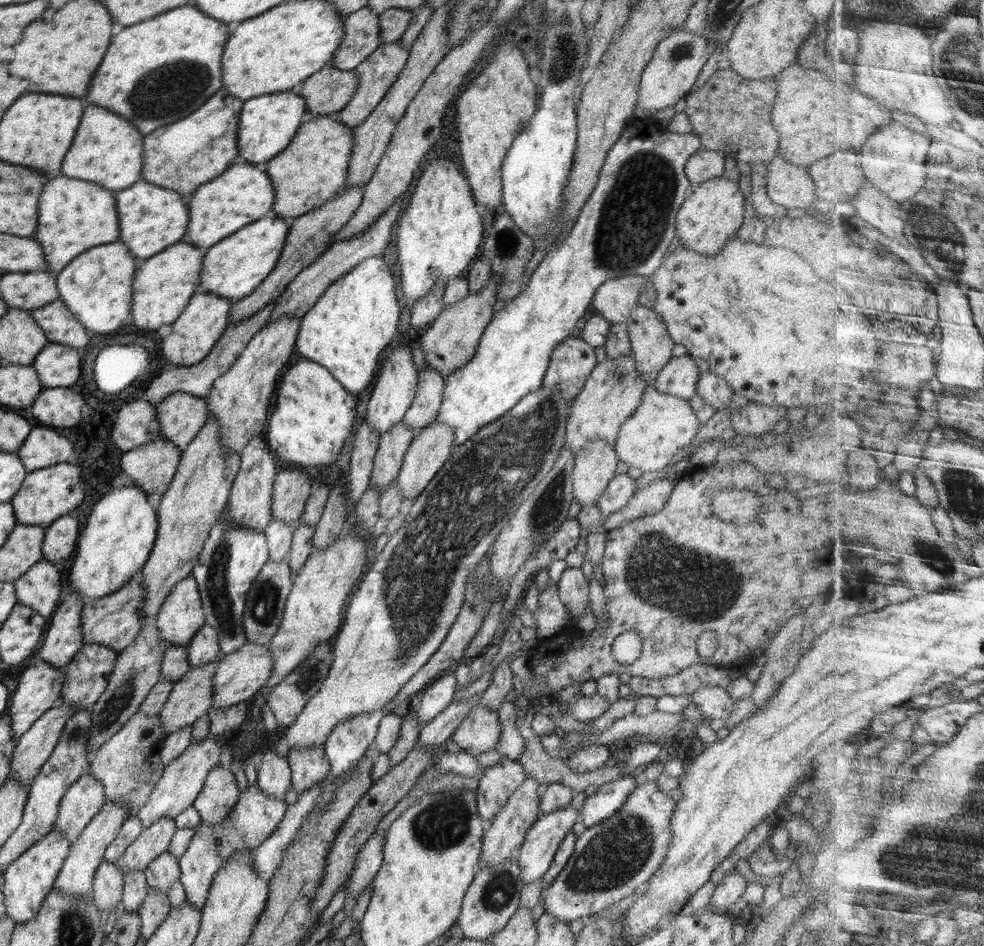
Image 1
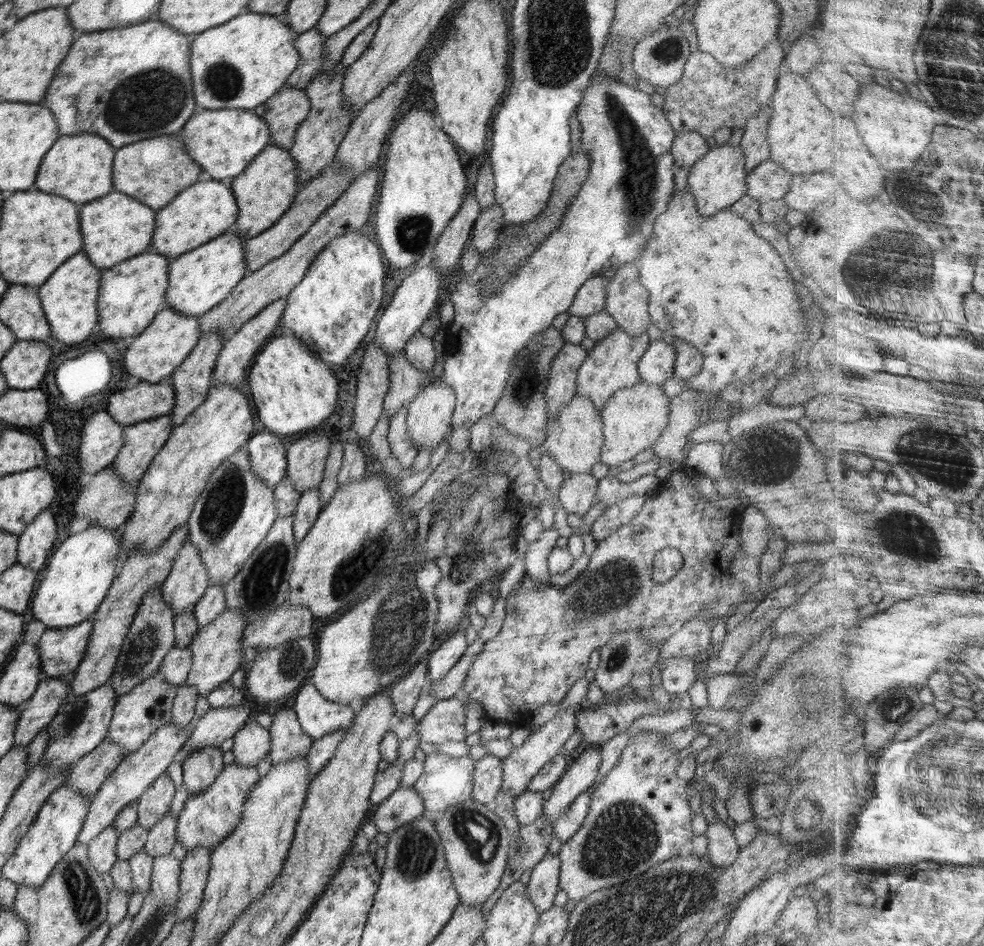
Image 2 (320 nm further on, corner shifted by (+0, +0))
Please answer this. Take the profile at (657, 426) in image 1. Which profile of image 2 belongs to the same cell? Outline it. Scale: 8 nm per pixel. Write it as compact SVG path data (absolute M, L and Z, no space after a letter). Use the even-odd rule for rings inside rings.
M641 381L614 392L600 414L604 426L600 463L608 467L620 466L623 462L632 460L639 452L652 448L660 438L670 417L670 399L660 386Z

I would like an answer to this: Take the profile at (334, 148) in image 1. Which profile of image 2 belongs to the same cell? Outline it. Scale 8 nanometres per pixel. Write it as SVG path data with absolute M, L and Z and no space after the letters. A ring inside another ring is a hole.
M274 144L263 148L242 174L229 181L239 208L232 231L240 238L249 239L270 228L290 208L301 189L298 171L297 162L291 157L288 148Z

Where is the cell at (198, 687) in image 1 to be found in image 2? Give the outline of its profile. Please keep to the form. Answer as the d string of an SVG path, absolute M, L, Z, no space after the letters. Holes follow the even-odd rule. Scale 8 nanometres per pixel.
M224 609L209 625L197 629L190 643L192 665L186 678L186 686L194 688L202 696L207 696L222 682L228 682L230 676L240 668L243 662L242 645L244 629L247 620L238 612L238 609Z

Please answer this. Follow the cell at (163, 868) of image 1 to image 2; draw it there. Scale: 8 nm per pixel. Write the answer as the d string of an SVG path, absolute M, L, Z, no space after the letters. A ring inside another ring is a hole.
M168 811L148 831L147 841L143 849L153 857L165 855L172 852L176 841L177 820L172 817L172 812Z

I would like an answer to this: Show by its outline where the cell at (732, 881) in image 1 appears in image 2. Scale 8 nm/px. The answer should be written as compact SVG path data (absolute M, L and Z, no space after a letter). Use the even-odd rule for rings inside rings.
M718 818L709 822L705 833L708 838L708 858L714 867L730 866L738 856L740 846L736 844L736 837L726 823Z

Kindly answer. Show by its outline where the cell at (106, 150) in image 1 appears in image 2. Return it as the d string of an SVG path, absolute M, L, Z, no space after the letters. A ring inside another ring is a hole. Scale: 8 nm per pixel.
M97 134L60 135L42 158L34 188L42 193L64 197L78 205L114 191L112 165L117 149Z

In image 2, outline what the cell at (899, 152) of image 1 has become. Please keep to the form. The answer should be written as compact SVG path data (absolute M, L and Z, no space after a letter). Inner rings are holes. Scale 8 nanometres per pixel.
M868 82L862 86L862 94L856 102L856 118L858 128L870 150L880 158L880 162L888 168L888 172L897 173L899 170L916 166L924 150L932 142L932 134L936 130L934 110L916 100L910 94L894 92L892 88L880 86L876 82Z

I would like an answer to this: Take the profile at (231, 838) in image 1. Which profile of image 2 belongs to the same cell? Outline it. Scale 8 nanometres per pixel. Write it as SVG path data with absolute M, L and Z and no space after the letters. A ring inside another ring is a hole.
M235 762L224 766L215 781L206 790L189 794L177 819L177 840L189 851L196 847L213 849L238 826L245 809L245 800L250 789L260 776L255 766L240 766Z

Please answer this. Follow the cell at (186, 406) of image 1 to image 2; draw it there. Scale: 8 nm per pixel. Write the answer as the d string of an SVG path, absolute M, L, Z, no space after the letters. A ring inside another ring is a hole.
M172 414L124 427L124 446L110 465L116 476L126 483L139 481L174 427Z

